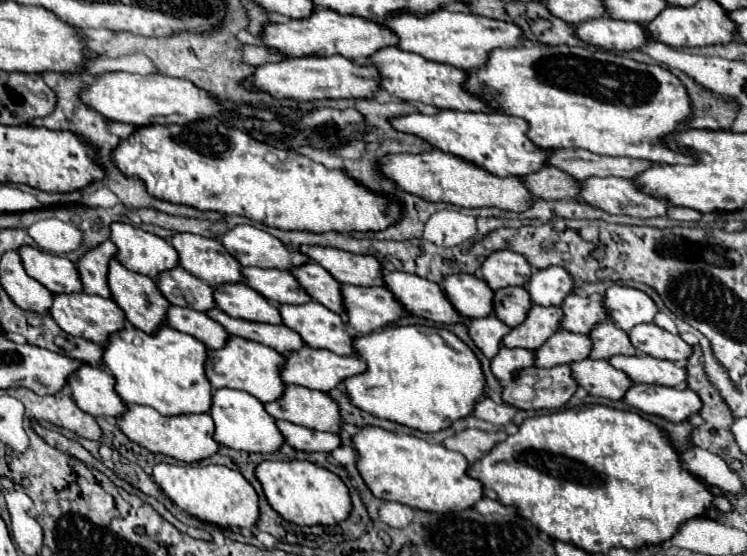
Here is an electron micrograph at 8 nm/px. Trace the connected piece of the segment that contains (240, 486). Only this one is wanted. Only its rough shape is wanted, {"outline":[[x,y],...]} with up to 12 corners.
{"outline":[[166,465],[152,473],[188,515],[254,527],[258,495],[222,465]]}

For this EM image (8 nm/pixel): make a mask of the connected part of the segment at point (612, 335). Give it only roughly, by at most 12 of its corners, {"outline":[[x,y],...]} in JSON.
{"outline":[[612,321],[590,331],[590,359],[636,355],[626,331]]}

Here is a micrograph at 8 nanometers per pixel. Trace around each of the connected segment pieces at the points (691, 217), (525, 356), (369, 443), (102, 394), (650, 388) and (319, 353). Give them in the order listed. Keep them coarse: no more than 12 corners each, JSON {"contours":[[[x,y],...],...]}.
{"contours":[[[674,207],[668,217],[676,221],[700,221],[702,213]],[[502,345],[492,373],[502,385],[532,367],[532,351]],[[362,427],[360,475],[384,501],[466,511],[484,499],[468,459]],[[100,367],[70,377],[78,407],[92,417],[116,417],[126,407],[116,379]],[[632,385],[624,403],[674,423],[702,407],[696,391]],[[302,347],[282,379],[316,391],[364,371],[364,359]]]}

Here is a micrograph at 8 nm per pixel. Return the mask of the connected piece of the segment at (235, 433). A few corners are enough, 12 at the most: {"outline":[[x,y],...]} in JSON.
{"outline":[[216,389],[220,445],[276,453],[276,419],[246,391]]}

